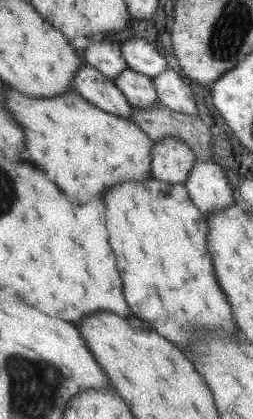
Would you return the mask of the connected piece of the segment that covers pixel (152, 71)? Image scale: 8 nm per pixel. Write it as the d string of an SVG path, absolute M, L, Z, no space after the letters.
M125 39L121 43L120 52L126 67L145 75L148 78L159 75L168 68L164 57L155 51L145 39Z

